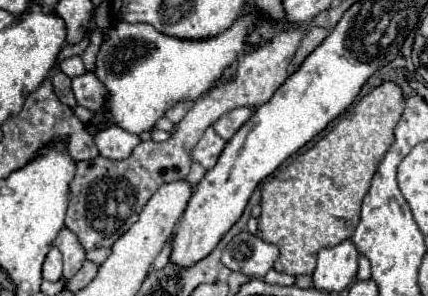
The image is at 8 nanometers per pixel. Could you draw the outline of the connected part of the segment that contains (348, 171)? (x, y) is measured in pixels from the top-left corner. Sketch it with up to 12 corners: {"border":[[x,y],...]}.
{"border":[[380,84],[264,184],[276,272],[312,274],[354,234],[394,142]]}

